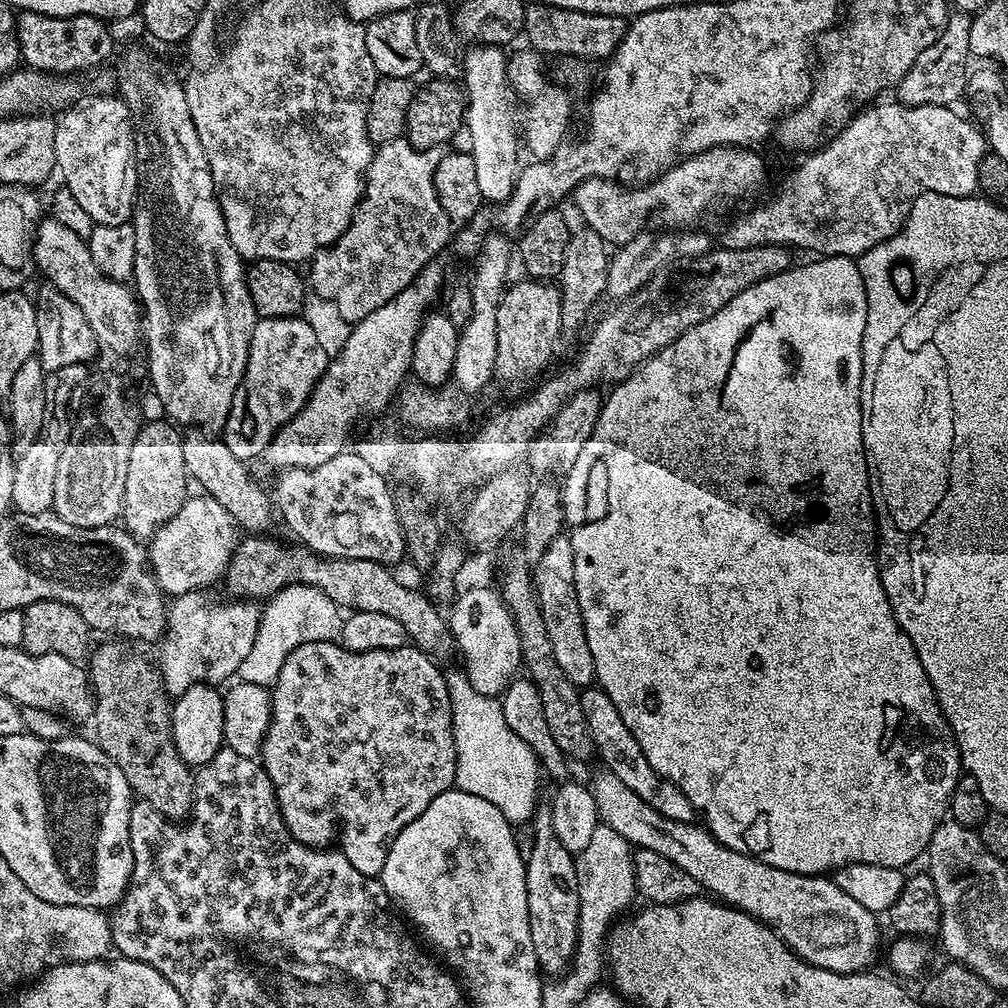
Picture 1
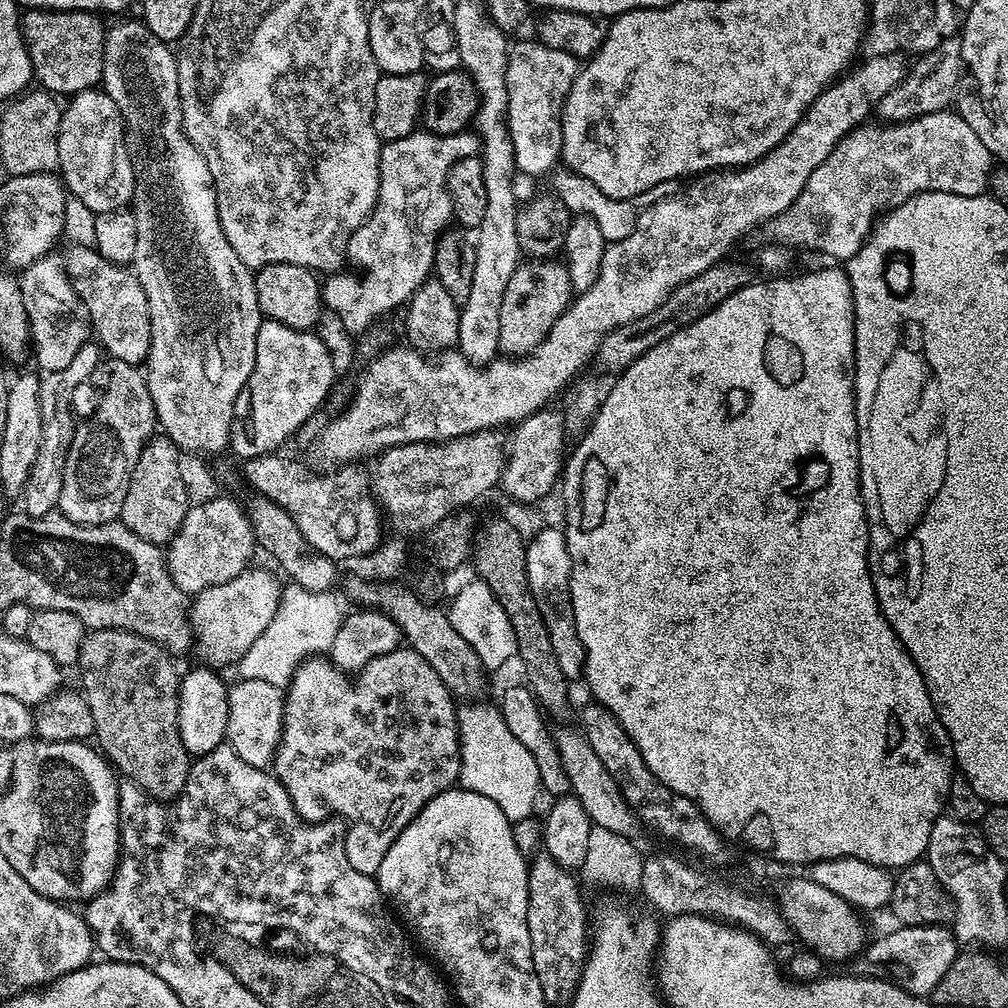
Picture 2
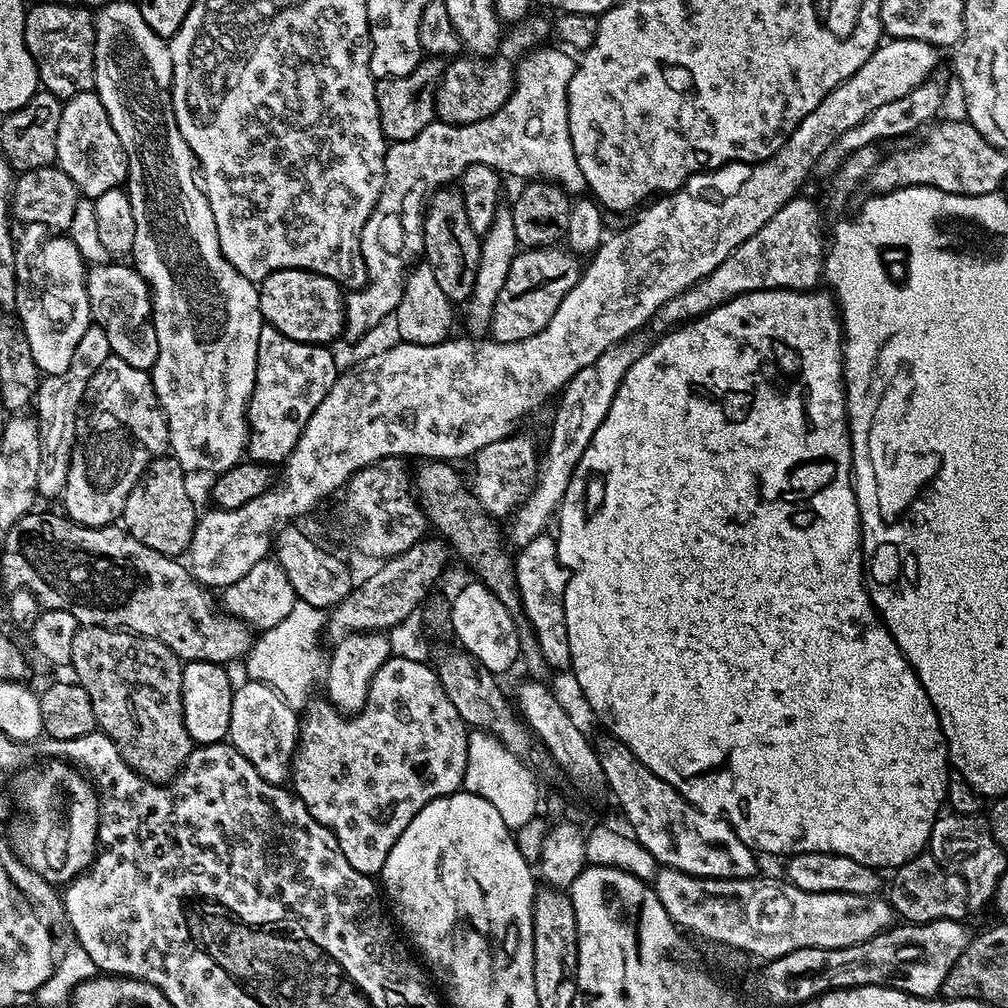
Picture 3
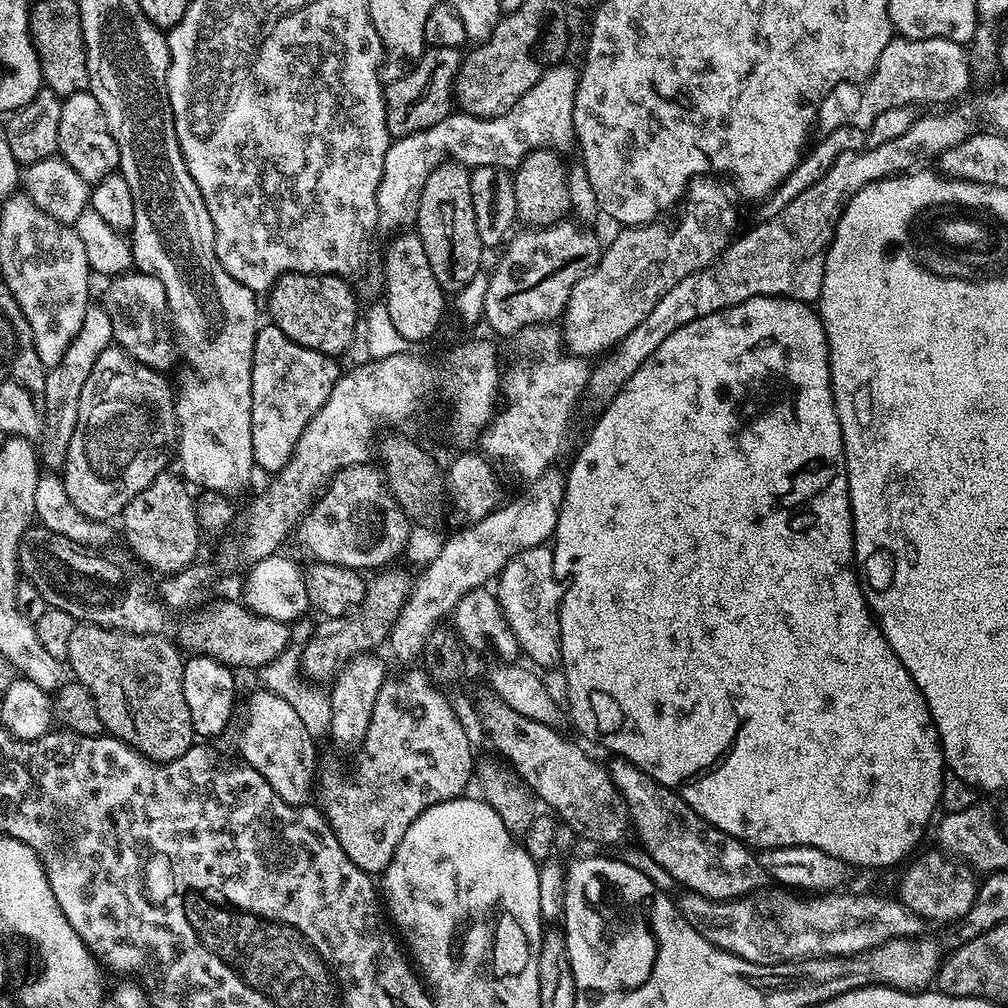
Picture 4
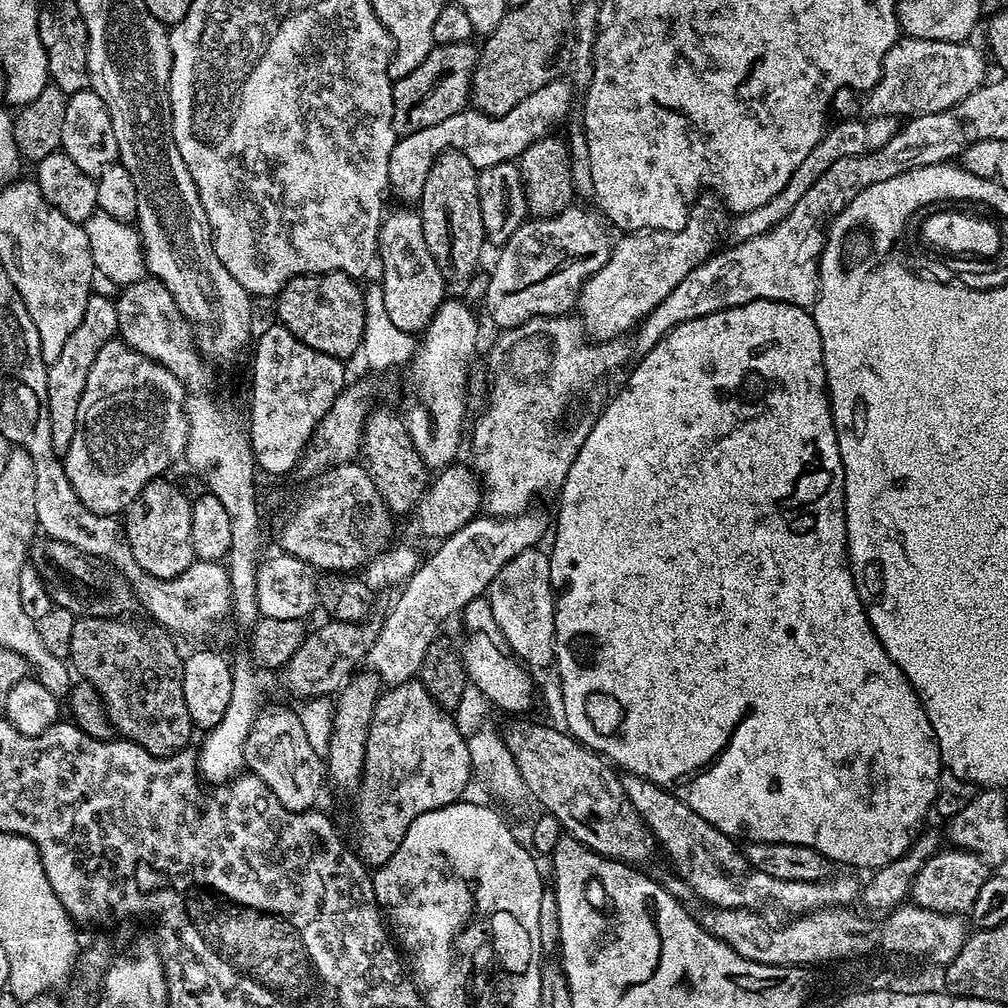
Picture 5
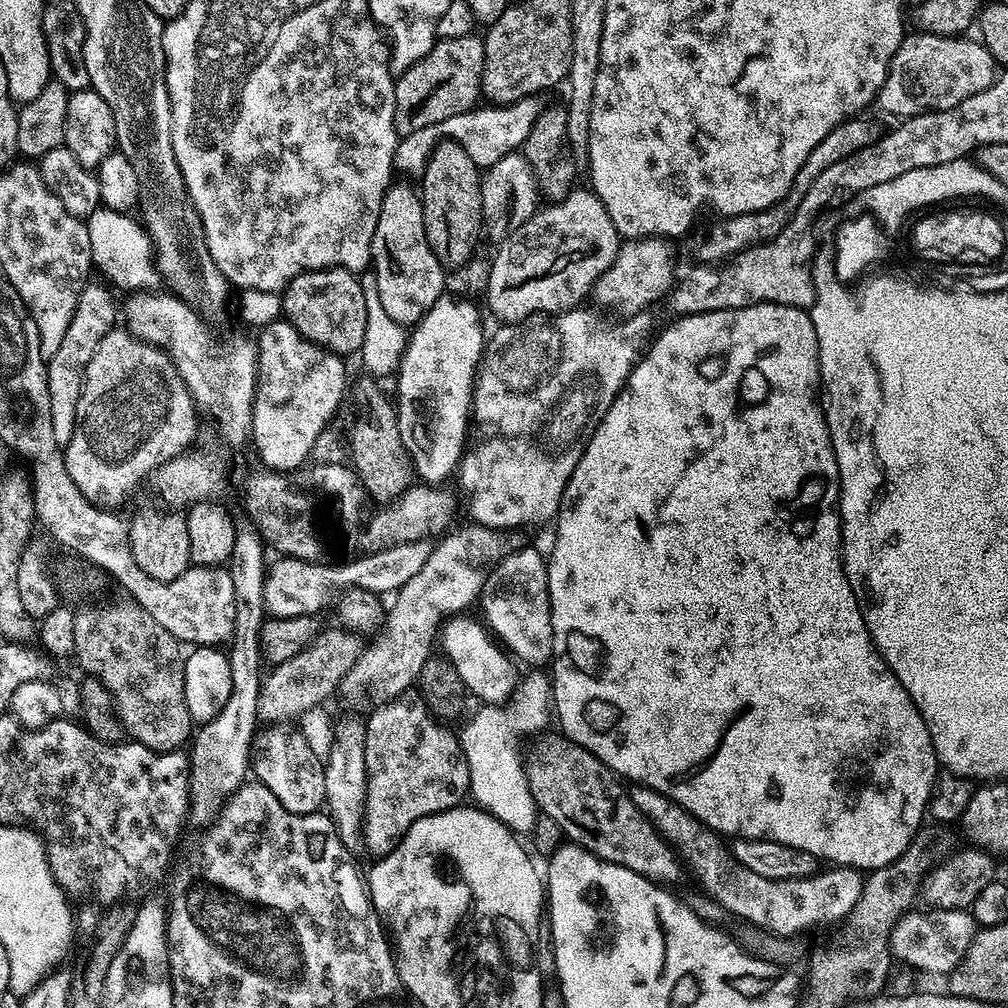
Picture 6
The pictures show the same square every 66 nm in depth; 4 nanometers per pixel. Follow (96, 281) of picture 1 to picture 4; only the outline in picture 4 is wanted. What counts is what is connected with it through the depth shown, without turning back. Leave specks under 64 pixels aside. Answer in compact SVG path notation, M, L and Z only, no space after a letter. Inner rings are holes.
M129 270L124 275L115 277L109 284L112 285L104 292L105 301L103 300L102 307L110 316L115 347L121 348L127 356L134 358L139 364L145 364L147 368L167 369L167 364L172 360L172 348L166 341L160 340L160 335L164 332L163 326L160 325L160 315L163 317L168 310L166 290L162 290L162 282L158 282L158 278L148 276L142 271Z

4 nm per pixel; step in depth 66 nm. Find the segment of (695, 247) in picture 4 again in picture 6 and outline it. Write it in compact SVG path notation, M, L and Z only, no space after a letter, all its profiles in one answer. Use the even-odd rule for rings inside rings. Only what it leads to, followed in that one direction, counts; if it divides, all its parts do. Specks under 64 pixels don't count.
M659 239L628 240L621 243L614 262L594 289L594 300L600 304L609 304L612 308L621 308L621 313L631 314L641 310L651 309L655 300L669 295L674 287L672 276L672 256L668 253L667 243Z

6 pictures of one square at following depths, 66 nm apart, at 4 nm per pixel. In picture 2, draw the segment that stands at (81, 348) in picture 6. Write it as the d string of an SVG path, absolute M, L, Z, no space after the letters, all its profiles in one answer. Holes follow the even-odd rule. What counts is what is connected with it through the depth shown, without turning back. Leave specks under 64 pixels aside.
M89 342L78 350L78 354L74 354L74 359L64 369L47 373L41 379L42 440L22 493L23 511L30 516L50 516L59 509L67 452L78 427L77 421L72 421L72 399L76 396L76 388L97 375L101 363L102 349L99 343Z

